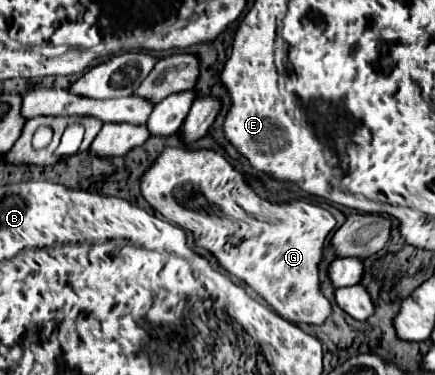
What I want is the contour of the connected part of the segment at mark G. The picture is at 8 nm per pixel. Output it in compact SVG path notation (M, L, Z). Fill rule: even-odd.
M184 145L168 147L160 153L160 157L142 177L142 195L156 213L168 219L168 223L188 229L200 247L208 249L228 273L246 281L256 293L260 293L268 305L286 321L296 325L322 325L330 317L332 307L318 285L318 263L322 259L324 241L334 229L336 221L320 205L306 201L272 205L246 185L242 173L238 173L226 161L222 151L214 153L206 149L188 149Z

